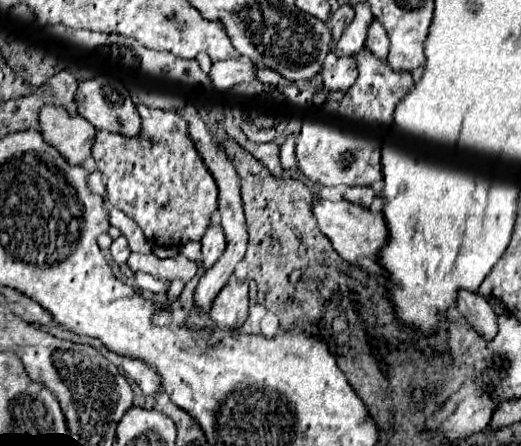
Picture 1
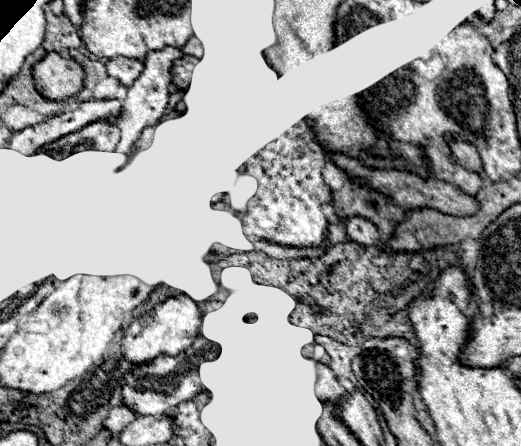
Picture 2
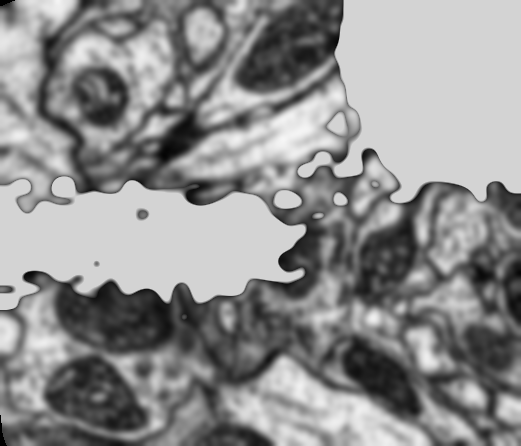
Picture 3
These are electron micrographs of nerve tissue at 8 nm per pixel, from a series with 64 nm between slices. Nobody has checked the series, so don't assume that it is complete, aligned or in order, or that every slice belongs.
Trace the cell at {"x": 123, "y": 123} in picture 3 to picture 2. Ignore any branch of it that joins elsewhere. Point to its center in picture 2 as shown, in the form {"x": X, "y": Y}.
{"x": 134, "y": 4}

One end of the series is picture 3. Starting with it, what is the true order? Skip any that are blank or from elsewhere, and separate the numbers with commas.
3, 2, 1

